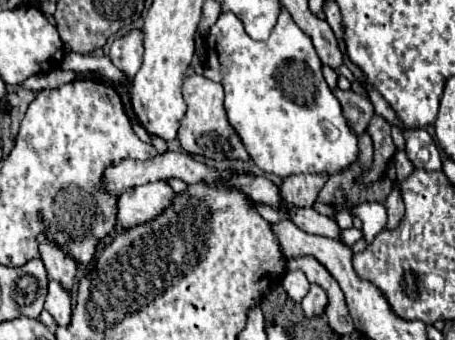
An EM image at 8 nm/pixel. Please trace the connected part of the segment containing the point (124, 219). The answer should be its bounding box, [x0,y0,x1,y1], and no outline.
[118,181,174,229]

